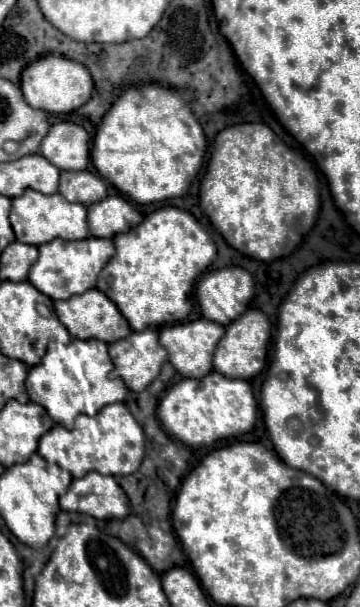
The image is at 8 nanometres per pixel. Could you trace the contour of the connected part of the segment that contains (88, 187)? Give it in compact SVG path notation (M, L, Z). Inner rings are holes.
M61 171L59 193L67 201L91 205L107 197L107 185L99 175L89 171Z

